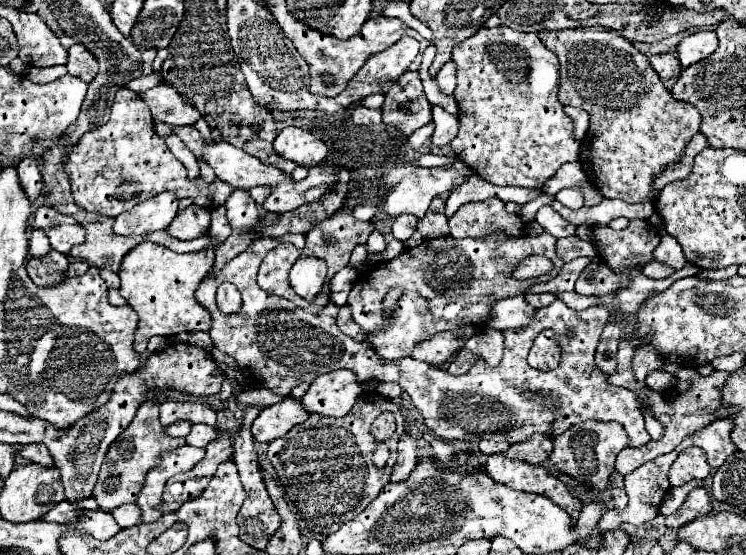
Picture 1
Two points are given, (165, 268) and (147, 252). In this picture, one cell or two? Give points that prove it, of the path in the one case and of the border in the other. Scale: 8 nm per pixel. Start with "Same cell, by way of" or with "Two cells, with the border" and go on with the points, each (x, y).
Same cell, by way of (156, 259)

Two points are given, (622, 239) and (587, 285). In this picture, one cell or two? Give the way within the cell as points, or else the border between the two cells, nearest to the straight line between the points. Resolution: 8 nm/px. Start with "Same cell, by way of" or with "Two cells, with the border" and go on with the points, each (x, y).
Two cells, with the border (599, 257), (602, 257), (602, 260), (606, 262), (610, 270), (613, 270), (615, 273), (625, 273)

